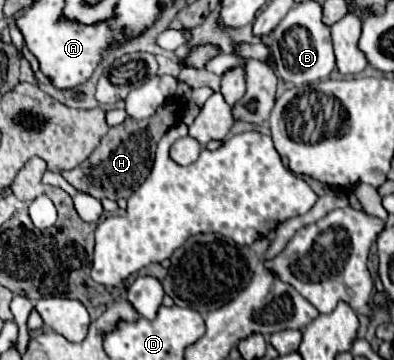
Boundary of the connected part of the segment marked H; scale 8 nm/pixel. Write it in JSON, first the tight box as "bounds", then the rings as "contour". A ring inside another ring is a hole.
{"bounds":[62,102,180,200],"contour":[[[166,102],[148,120],[128,118],[124,124],[110,128],[108,134],[102,138],[100,146],[90,156],[90,160],[84,162],[82,166],[70,170],[70,172],[62,172],[64,178],[76,190],[86,192],[86,194],[90,194],[90,196],[94,196],[98,200],[102,200],[102,198],[110,198],[110,200],[128,198],[146,180],[146,176],[150,174],[150,168],[152,168],[152,162],[154,162],[156,144],[160,142],[164,132],[176,122],[178,108],[180,106],[176,102]]]}

